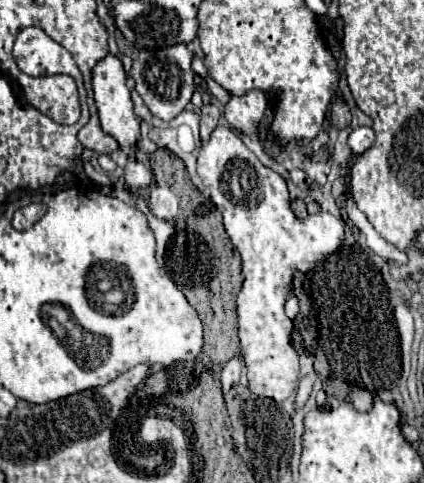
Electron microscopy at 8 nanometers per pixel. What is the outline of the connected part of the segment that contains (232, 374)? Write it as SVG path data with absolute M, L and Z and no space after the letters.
M237 358L229 360L225 364L225 368L221 370L221 384L223 384L223 390L231 390L235 384L239 384L239 376L241 376L241 364Z

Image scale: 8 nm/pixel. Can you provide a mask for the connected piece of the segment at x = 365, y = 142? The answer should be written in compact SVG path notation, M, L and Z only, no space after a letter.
M361 126L349 134L347 142L355 154L363 154L365 150L369 150L375 144L375 132L373 132L373 128Z

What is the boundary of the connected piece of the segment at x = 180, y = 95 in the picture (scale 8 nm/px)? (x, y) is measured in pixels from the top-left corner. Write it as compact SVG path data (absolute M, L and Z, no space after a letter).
M177 44L173 48L165 48L165 50L157 50L157 52L141 50L139 56L133 60L131 76L135 80L135 88L153 116L157 116L161 120L171 120L179 112L185 110L185 106L189 104L189 100L195 92L191 60L193 60L193 54L187 50L185 44Z

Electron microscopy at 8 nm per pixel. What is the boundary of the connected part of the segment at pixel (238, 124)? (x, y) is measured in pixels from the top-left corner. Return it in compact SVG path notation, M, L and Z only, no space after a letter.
M247 92L245 96L231 96L225 104L225 118L231 128L243 134L257 134L257 126L261 122L261 114L265 112L267 98L263 92Z

